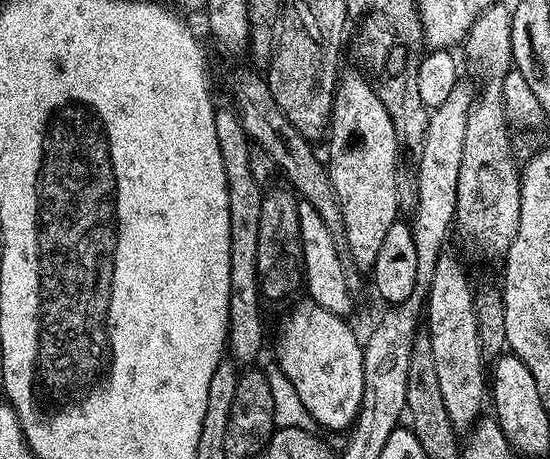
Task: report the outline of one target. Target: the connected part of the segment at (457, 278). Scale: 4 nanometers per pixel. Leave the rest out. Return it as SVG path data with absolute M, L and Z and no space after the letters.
M448 251L442 252L437 262L435 263L435 275L431 275L431 287L427 294L427 304L423 310L424 324L429 324L427 336L431 343L431 355L435 359L435 372L439 379L439 392L443 394L443 404L447 407L447 415L451 419L453 428L458 431L468 431L472 429L473 424L477 421L478 417L482 416L484 407L487 405L487 365L481 355L481 348L479 347L479 329L475 327L475 307L473 306L473 294L475 292L474 286L469 286L469 277L465 274L465 269L452 257Z

